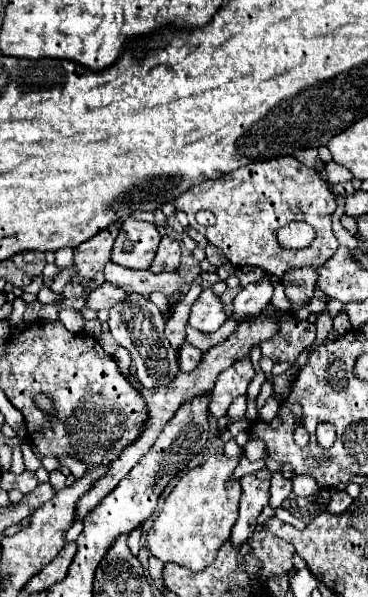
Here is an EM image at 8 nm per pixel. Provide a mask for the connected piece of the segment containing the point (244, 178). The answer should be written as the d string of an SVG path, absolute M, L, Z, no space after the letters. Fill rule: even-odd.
M276 157L262 163L250 163L216 181L194 185L174 201L174 207L184 211L190 225L200 231L208 243L220 247L224 257L236 267L260 267L264 273L282 277L290 269L318 267L334 255L334 249L338 249L338 241L332 233L332 213L336 209L334 195L328 191L328 183L322 181L314 169L304 167L296 157ZM200 209L214 213L214 227L206 229L196 223L194 215ZM292 221L304 221L314 227L316 239L308 249L284 251L276 243L276 231Z

